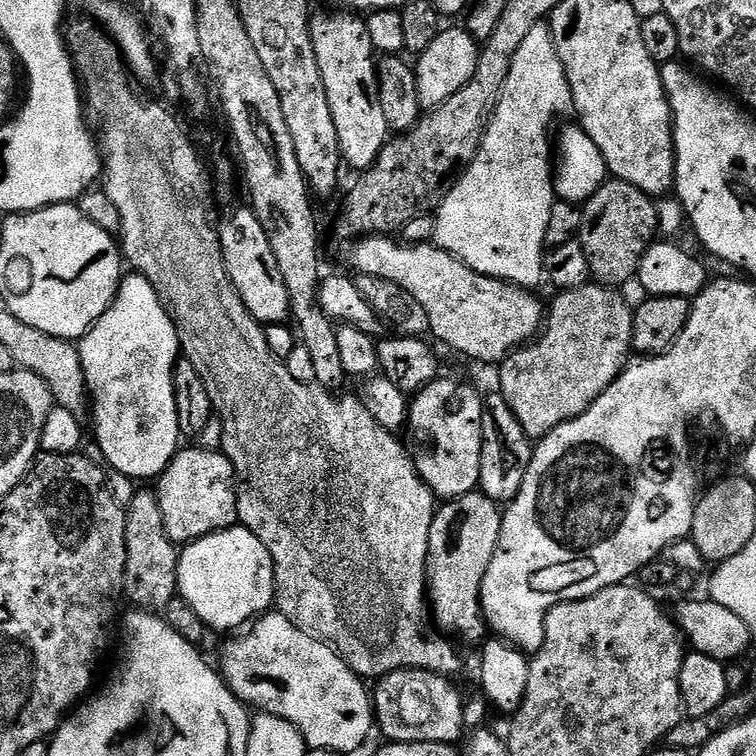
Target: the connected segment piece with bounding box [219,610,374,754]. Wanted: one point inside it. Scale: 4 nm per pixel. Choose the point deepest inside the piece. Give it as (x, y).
(277, 667)

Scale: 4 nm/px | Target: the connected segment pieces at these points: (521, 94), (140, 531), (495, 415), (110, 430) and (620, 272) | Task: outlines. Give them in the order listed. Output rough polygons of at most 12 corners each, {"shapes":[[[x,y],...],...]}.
{"shapes":[[[536,24],[437,248],[535,289],[556,205],[552,123],[573,111]],[[155,491],[126,505],[123,599],[157,614],[180,558]],[[499,394],[482,406],[479,491],[510,502],[534,451]],[[125,275],[78,347],[103,463],[159,477],[182,444],[182,353]],[[604,181],[582,204],[589,277],[619,289],[658,236],[658,204]]]}

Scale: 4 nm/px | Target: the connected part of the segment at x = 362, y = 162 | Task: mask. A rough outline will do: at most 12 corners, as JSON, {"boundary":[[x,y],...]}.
{"boundary":[[351,11],[311,17],[341,161],[367,170],[390,139],[378,60]]}

